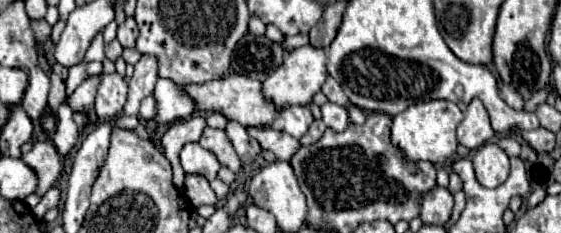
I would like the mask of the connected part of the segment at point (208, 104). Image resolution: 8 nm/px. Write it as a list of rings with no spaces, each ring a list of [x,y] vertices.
[[[237,73],[223,75],[221,79],[213,79],[209,83],[201,83],[201,85],[189,83],[189,85],[183,85],[183,91],[197,103],[197,111],[219,111],[227,119],[239,121],[243,127],[269,125],[279,111],[275,105],[265,101],[265,97],[261,95],[261,81],[249,79],[245,75],[237,75]]]

